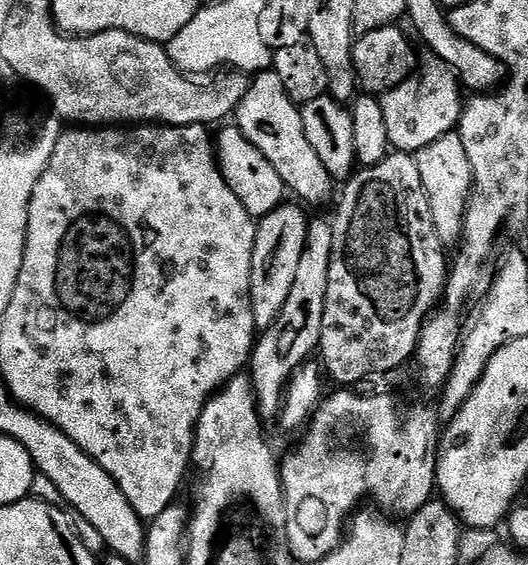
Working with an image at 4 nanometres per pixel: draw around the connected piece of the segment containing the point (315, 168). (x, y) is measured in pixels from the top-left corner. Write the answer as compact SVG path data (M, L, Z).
M260 72L251 79L246 93L240 98L238 108L233 112L232 120L242 137L272 164L283 185L289 191L291 188L303 200L303 205L326 204L330 195L332 200L336 192L336 181L328 174L328 170L324 170L320 154L312 150L304 134L299 105L290 99L275 72Z

